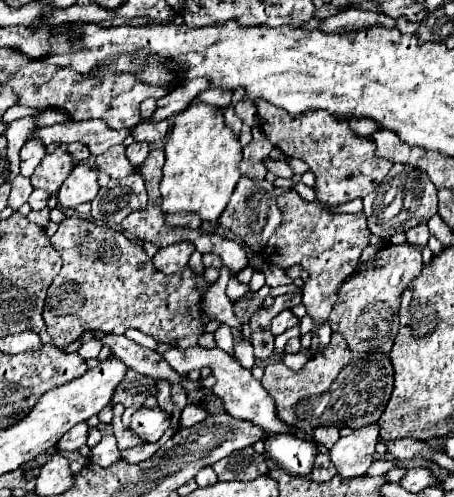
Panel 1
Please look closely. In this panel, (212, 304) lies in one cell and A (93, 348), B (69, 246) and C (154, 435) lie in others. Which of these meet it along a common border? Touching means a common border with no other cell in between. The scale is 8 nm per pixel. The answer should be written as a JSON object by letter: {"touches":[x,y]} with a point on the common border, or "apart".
{"A":"apart","B":{"touches":[202,303]},"C":"apart"}

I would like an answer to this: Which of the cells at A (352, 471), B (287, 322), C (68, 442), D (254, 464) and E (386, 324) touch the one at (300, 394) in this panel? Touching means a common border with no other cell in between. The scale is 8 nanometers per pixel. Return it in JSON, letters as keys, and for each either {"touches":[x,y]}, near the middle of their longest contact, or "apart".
{"A":{"touches":[365,426]},"B":"apart","C":"apart","D":"apart","E":{"touches":[358,350]}}

